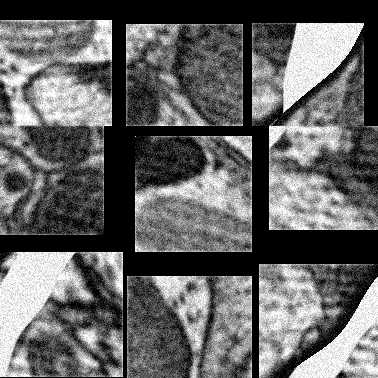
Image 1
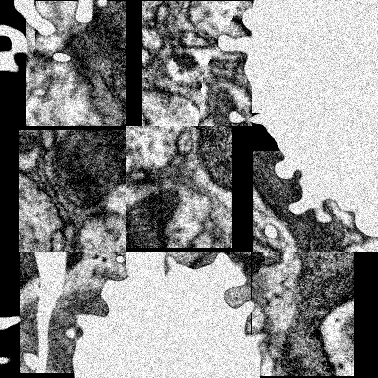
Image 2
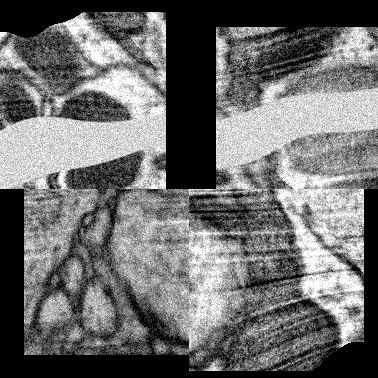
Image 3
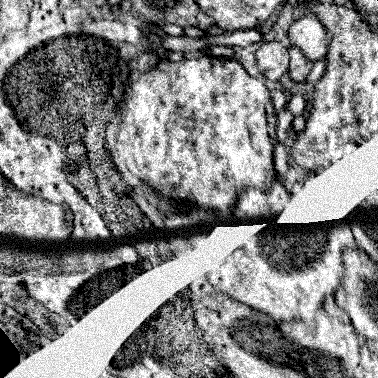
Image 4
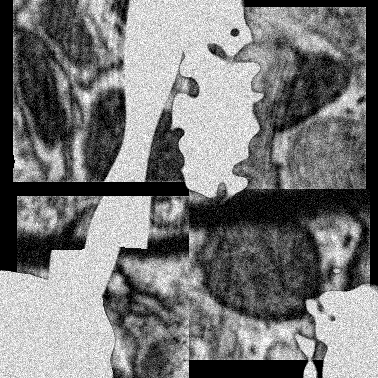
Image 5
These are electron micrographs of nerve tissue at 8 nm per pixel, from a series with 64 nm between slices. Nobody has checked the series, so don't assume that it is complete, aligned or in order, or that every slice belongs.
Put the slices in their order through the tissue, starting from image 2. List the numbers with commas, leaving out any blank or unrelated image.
2, 1, 3, 5, 4

